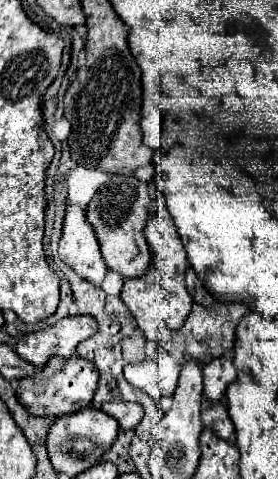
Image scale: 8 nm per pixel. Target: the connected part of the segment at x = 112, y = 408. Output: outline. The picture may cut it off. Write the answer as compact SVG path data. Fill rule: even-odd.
M106 402L106 406L102 406L102 412L114 416L120 422L122 430L138 426L138 422L144 418L144 410L136 402Z

